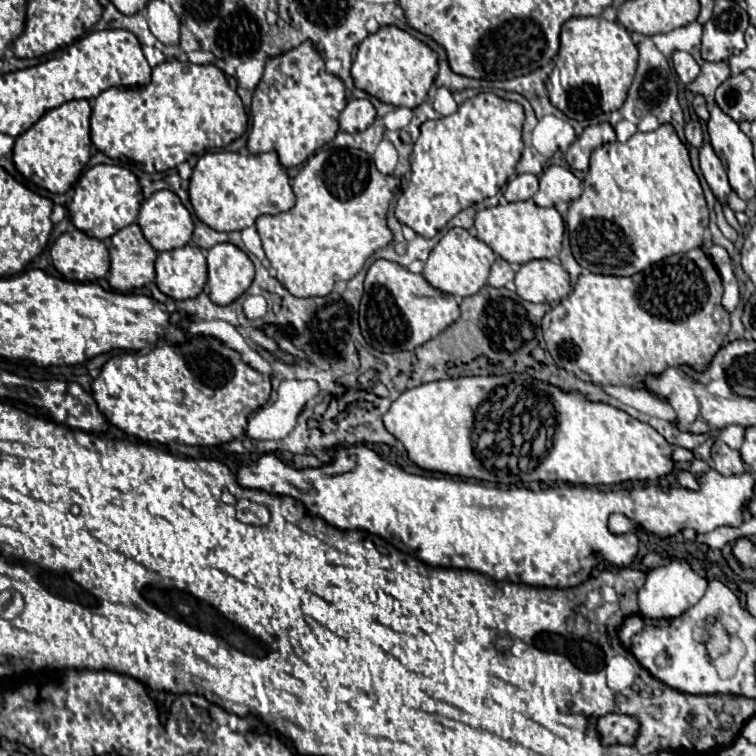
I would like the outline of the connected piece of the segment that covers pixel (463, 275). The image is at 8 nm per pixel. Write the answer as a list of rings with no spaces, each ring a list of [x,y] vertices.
[[[452,228],[434,246],[432,254],[428,256],[428,260],[424,264],[422,276],[428,280],[428,284],[432,288],[436,288],[440,292],[446,292],[452,296],[462,296],[462,298],[474,296],[480,292],[480,288],[486,286],[490,266],[494,260],[496,260],[496,254],[482,240],[478,240],[464,228]]]

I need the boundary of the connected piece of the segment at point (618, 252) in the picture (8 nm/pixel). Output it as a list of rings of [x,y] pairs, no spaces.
[[[662,124],[654,132],[636,132],[628,142],[612,142],[612,144],[604,144],[598,150],[594,150],[590,156],[590,170],[582,182],[582,196],[576,198],[576,202],[570,202],[570,212],[568,212],[566,224],[568,224],[570,246],[572,246],[572,254],[574,254],[576,262],[584,270],[588,270],[592,274],[604,274],[604,276],[634,276],[634,274],[642,272],[644,268],[660,262],[662,258],[668,258],[672,254],[684,254],[692,248],[702,246],[702,238],[705,237],[709,224],[709,210],[706,200],[704,200],[704,194],[702,194],[702,186],[698,182],[698,176],[692,170],[688,150],[680,142],[676,130],[670,124]]]

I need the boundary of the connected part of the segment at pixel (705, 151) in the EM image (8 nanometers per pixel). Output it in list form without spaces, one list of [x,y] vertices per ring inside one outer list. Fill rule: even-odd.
[[[708,142],[700,148],[700,168],[702,168],[702,174],[708,182],[708,186],[712,188],[714,196],[724,204],[726,196],[730,192],[730,184],[728,184],[728,178],[726,178],[720,158],[716,156],[716,152],[712,150],[712,146]]]

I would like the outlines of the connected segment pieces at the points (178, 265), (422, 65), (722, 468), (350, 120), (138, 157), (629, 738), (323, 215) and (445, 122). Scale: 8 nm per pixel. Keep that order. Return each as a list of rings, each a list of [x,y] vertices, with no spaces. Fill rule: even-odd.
[[[198,246],[160,252],[156,258],[156,286],[174,300],[198,296],[206,284],[206,256]]]
[[[384,26],[376,34],[370,34],[356,52],[352,62],[352,80],[358,90],[378,98],[384,104],[404,106],[404,108],[418,108],[426,96],[430,86],[438,74],[438,60],[436,52],[430,50],[424,42],[416,40],[408,32],[396,26]]]
[[[720,438],[712,446],[712,460],[714,460],[714,468],[720,474],[738,474],[738,472],[744,472],[744,464],[740,460],[740,452],[730,448],[728,444],[724,444]]]
[[[350,100],[338,116],[342,132],[360,132],[366,130],[376,120],[376,110],[370,100]]]
[[[166,60],[152,70],[152,82],[140,88],[108,88],[94,98],[90,118],[90,138],[94,146],[112,160],[136,162],[144,172],[156,174],[176,168],[190,156],[200,156],[210,150],[220,150],[240,138],[246,130],[248,116],[240,96],[228,86],[226,74],[214,64],[196,66],[180,60]]]
[[[606,714],[598,720],[598,732],[604,744],[632,744],[638,734],[638,720],[622,714]]]
[[[322,148],[292,180],[292,190],[296,194],[296,204],[292,210],[276,216],[260,216],[256,220],[256,230],[262,238],[266,258],[272,268],[276,268],[276,280],[292,294],[300,298],[328,296],[336,282],[352,280],[364,266],[364,262],[378,250],[392,242],[392,232],[386,226],[386,214],[390,200],[400,188],[400,180],[378,172],[374,160],[364,150],[348,148]]]
[[[478,94],[450,116],[438,120],[426,120],[420,126],[420,138],[414,143],[410,156],[411,178],[408,188],[402,191],[396,204],[396,218],[404,226],[410,226],[424,238],[434,238],[460,210],[494,196],[514,174],[514,166],[522,154],[522,122],[524,110],[516,102],[498,98],[496,94]]]

